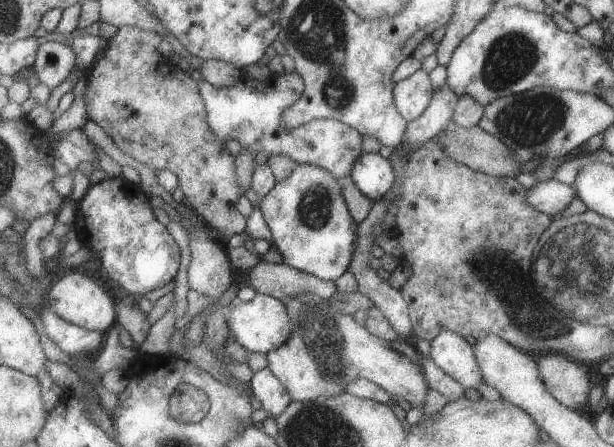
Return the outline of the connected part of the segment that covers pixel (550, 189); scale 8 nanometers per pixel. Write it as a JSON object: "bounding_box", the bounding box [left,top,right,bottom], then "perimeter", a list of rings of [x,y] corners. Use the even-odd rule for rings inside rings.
{"bounding_box":[527,179,576,220],"perimeter":[[[554,179],[538,181],[536,186],[527,190],[528,203],[539,212],[550,216],[552,220],[560,218],[576,196],[572,185]]]}

